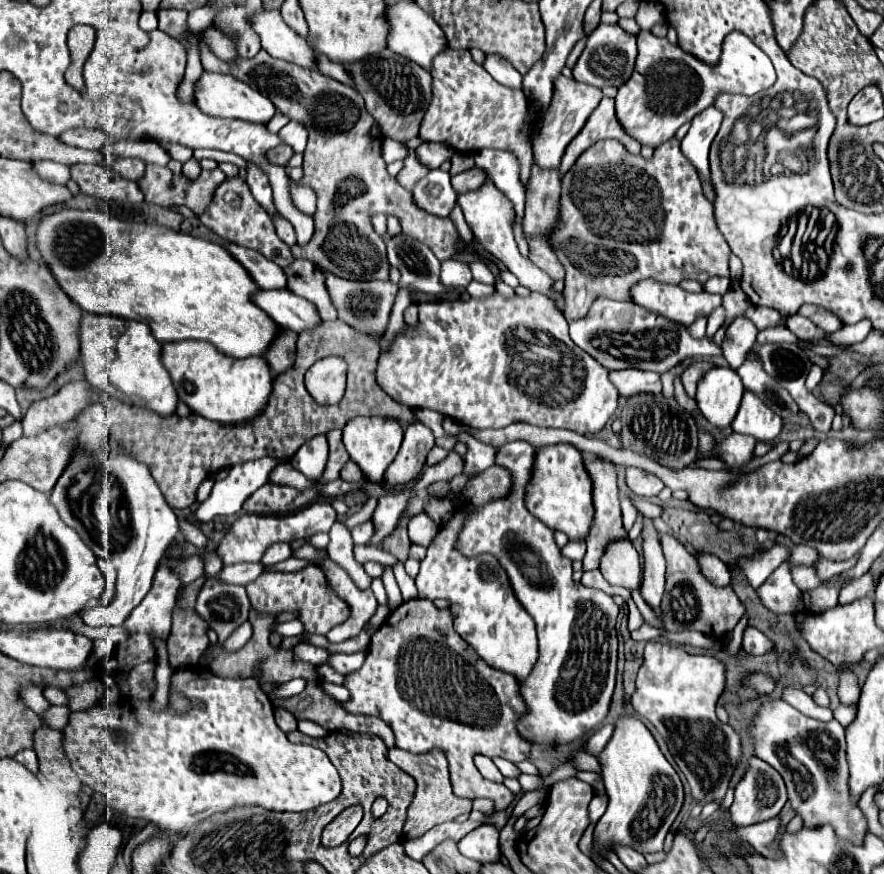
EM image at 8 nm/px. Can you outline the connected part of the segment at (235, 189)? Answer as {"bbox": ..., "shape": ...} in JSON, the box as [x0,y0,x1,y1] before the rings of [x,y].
{"bbox":[201,177,293,267],"shape":[[[241,177],[225,179],[217,187],[215,197],[213,197],[209,209],[203,213],[201,221],[203,221],[203,225],[213,229],[223,239],[227,239],[227,241],[231,241],[235,245],[243,245],[247,249],[255,249],[261,255],[265,255],[269,261],[273,261],[273,263],[277,263],[281,267],[289,267],[293,263],[291,247],[287,247],[287,243],[283,243],[279,239],[279,235],[275,233],[271,217],[265,213],[263,207],[259,207],[259,203],[255,203],[247,183]]]}

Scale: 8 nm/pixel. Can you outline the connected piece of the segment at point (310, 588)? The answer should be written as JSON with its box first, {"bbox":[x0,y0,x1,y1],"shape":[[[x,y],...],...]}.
{"bbox":[245,563,351,635],"shape":[[[313,563],[293,573],[267,571],[257,581],[249,583],[245,589],[247,589],[247,595],[255,611],[271,613],[271,615],[279,615],[285,611],[297,613],[297,619],[303,623],[307,633],[327,635],[331,627],[335,627],[337,623],[345,623],[351,615],[351,609],[347,607],[347,603],[339,595],[335,595],[335,591],[331,589],[323,569]]]}

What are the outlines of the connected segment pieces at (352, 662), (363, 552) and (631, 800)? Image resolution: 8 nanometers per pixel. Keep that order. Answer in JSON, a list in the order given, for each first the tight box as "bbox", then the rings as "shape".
[{"bbox":[327,649,365,675],"shape":[[[363,649],[363,651],[359,651],[359,653],[355,653],[355,655],[331,653],[331,655],[329,655],[329,659],[327,659],[327,663],[329,663],[337,673],[347,675],[347,673],[351,673],[351,671],[355,671],[355,669],[359,669],[359,667],[361,667],[363,657],[365,657],[365,649]]]},{"bbox":[355,545,397,565],"shape":[[[357,545],[355,547],[355,559],[359,563],[367,563],[367,561],[377,561],[377,563],[387,563],[387,565],[393,565],[397,559],[389,553],[385,553],[383,549],[375,547],[375,545]]]},{"bbox":[593,717,683,857],"shape":[[[621,717],[615,723],[615,733],[605,749],[599,753],[601,775],[609,805],[605,815],[595,825],[593,855],[603,857],[607,851],[615,851],[615,843],[635,847],[635,851],[647,855],[661,851],[665,835],[683,807],[683,783],[671,763],[665,759],[651,731],[633,717]]]}]

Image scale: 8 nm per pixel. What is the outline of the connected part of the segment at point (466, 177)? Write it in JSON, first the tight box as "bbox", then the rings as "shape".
{"bbox":[451,167,487,193],"shape":[[[473,167],[473,169],[467,169],[459,175],[453,175],[451,177],[451,185],[457,193],[467,193],[467,191],[473,191],[477,189],[479,185],[483,185],[483,181],[487,179],[485,171],[479,169],[479,167]]]}

